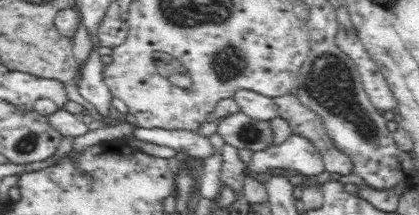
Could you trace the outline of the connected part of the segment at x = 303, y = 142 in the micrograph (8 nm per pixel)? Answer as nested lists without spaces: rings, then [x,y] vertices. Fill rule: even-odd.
[[[293,134],[279,145],[255,151],[246,165],[250,172],[266,175],[272,168],[290,169],[306,176],[325,172],[325,162],[314,144],[307,137]]]

